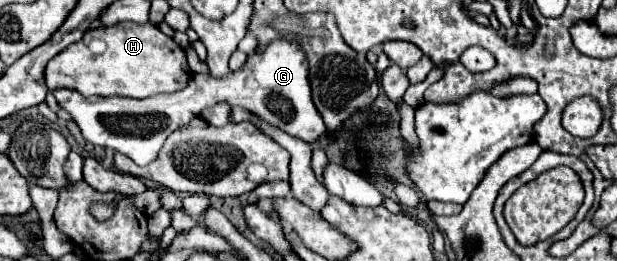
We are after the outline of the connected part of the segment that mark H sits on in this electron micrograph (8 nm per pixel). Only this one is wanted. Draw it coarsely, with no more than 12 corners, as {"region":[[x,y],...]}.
{"region":[[156,25],[88,29],[44,69],[48,91],[182,91],[184,49]]}

